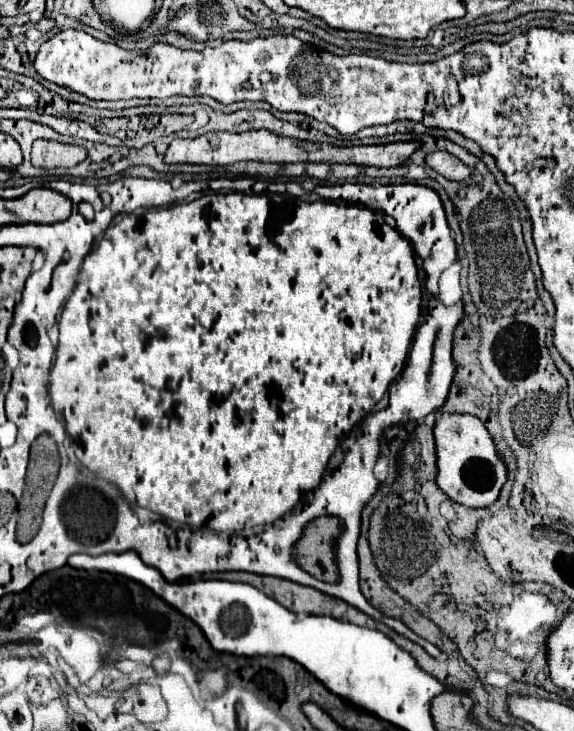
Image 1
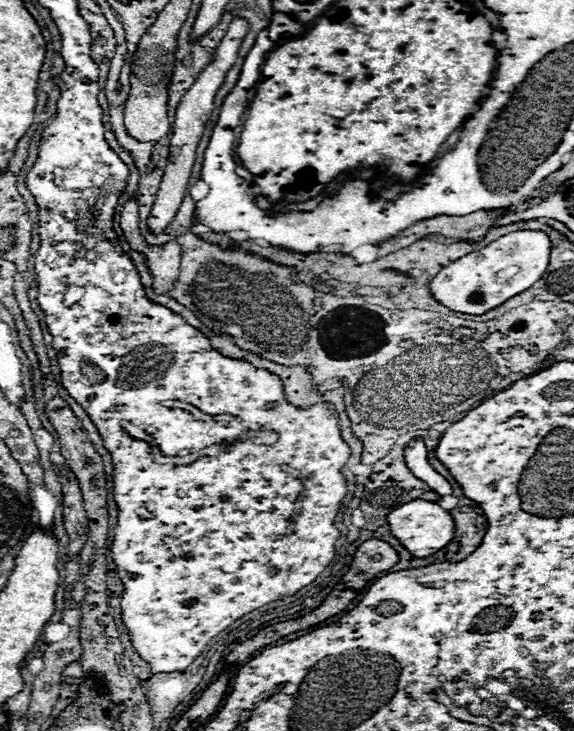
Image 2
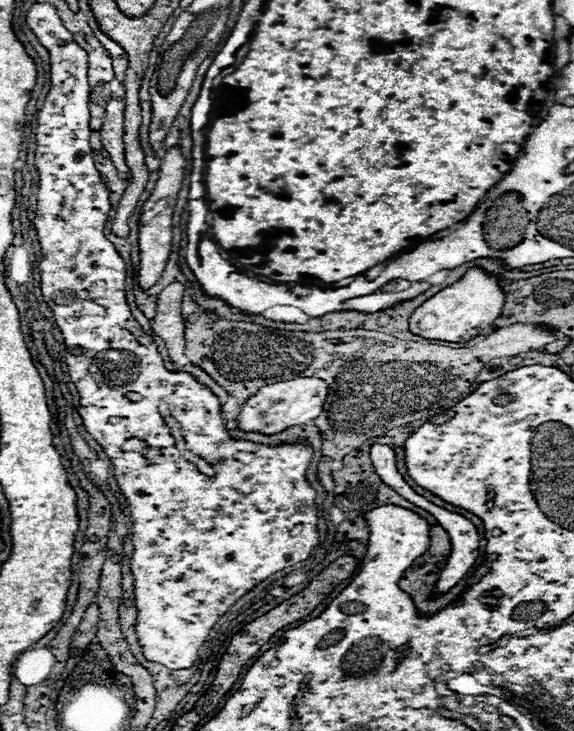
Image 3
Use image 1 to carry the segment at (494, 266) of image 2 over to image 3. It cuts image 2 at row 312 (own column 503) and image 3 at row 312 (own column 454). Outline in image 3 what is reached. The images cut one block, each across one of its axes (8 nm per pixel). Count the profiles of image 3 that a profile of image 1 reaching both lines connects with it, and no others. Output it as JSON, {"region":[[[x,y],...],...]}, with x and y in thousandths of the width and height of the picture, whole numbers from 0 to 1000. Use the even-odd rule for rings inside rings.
{"region":[[[822,364],[798,386],[770,394],[732,421],[725,421],[725,427],[714,432],[714,454],[753,465],[812,468],[829,462],[840,451],[861,443],[861,438],[875,430],[878,413],[882,402],[871,391],[868,378],[850,375],[833,364]]]}

